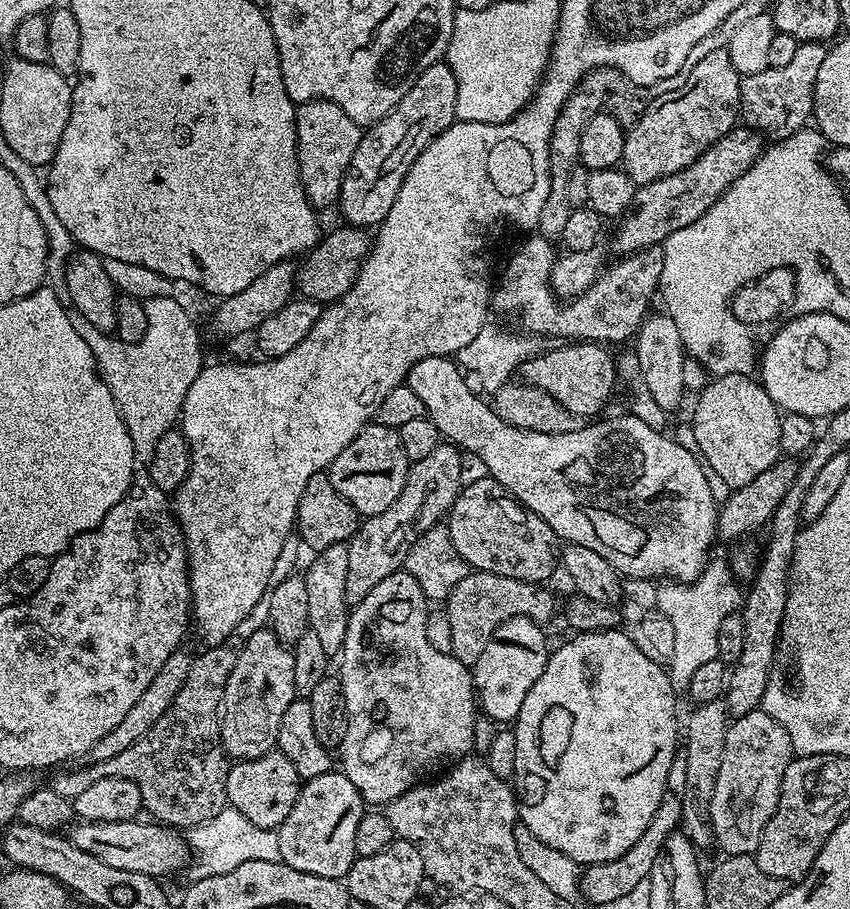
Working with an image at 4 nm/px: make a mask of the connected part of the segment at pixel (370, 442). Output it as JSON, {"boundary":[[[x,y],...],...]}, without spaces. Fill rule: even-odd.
{"boundary":[[[370,422],[360,431],[358,438],[354,438],[354,442],[350,442],[350,446],[346,446],[346,450],[338,454],[338,458],[334,458],[326,471],[330,482],[334,482],[334,490],[338,490],[338,494],[342,494],[342,498],[346,498],[350,506],[354,506],[359,516],[367,518],[382,514],[382,510],[386,510],[386,506],[391,506],[394,498],[402,494],[409,467],[410,461],[406,450],[402,450],[399,431]]]}

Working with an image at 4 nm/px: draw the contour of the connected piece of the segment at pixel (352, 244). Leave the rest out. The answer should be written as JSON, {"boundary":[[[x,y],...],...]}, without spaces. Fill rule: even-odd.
{"boundary":[[[359,226],[343,227],[334,229],[329,236],[327,233],[320,243],[299,261],[296,270],[296,288],[303,299],[327,306],[335,300],[342,299],[346,290],[354,286],[364,259],[368,256],[370,236]]]}

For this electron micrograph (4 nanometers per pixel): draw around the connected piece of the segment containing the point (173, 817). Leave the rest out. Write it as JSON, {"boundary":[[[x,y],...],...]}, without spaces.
{"boundary":[[[225,642],[213,644],[203,650],[205,652],[201,656],[197,655],[193,659],[190,674],[186,682],[182,682],[178,698],[170,702],[170,710],[166,710],[166,714],[162,714],[162,718],[158,718],[158,722],[154,722],[154,726],[150,726],[150,730],[146,730],[146,734],[142,734],[142,738],[138,738],[134,746],[122,750],[122,754],[117,754],[114,758],[106,758],[106,762],[85,763],[84,768],[72,768],[69,772],[57,771],[57,776],[50,780],[54,794],[62,794],[62,798],[71,801],[101,778],[126,778],[138,786],[138,794],[142,794],[144,803],[143,811],[149,812],[147,815],[153,821],[177,830],[191,830],[212,821],[228,804],[226,778],[230,760],[220,741],[220,713],[224,707],[226,682],[230,678],[230,670],[234,670],[238,648],[235,643],[232,645],[232,642]]]}

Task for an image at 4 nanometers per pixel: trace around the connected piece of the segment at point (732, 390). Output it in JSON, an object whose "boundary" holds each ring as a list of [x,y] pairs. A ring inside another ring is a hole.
{"boundary":[[[726,374],[709,379],[695,397],[697,398],[696,409],[692,412],[693,442],[691,443],[702,457],[707,471],[717,481],[720,479],[722,483],[728,484],[729,489],[741,488],[746,486],[746,482],[754,482],[754,478],[758,478],[762,470],[770,470],[782,456],[778,442],[782,413],[770,398],[770,394],[766,394],[764,385],[759,379],[752,377],[751,380],[750,376],[748,374]]]}

